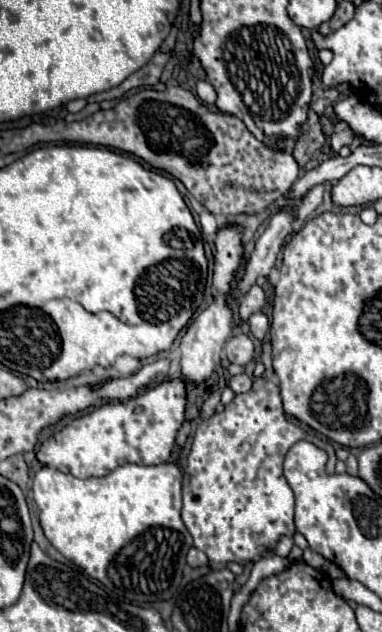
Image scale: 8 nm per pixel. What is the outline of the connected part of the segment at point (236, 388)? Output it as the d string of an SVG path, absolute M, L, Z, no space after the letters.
M239 374L239 376L231 376L231 378L229 378L229 388L231 388L235 394L249 392L249 390L251 390L251 384L253 384L253 380L251 380L247 374Z

